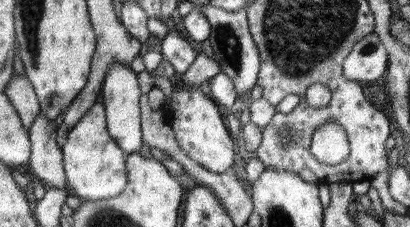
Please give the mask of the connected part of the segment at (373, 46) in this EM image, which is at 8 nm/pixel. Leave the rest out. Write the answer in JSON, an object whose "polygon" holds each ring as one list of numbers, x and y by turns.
{"polygon":[[374,32,353,45,343,62,345,78,376,84,389,64,387,50]]}

